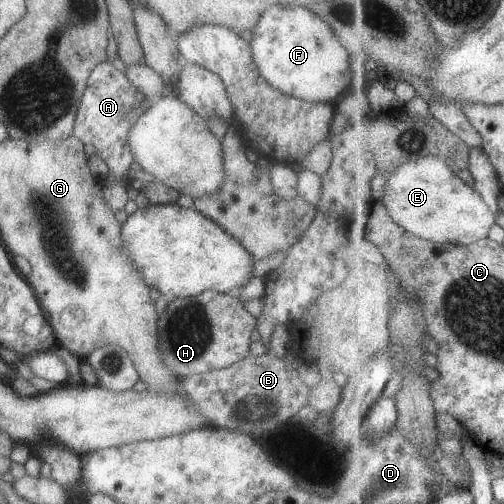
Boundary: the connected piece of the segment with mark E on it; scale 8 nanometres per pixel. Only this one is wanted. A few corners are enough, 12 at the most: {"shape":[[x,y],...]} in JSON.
{"shape":[[439,157],[387,175],[385,208],[441,244],[486,239],[495,214]]}

